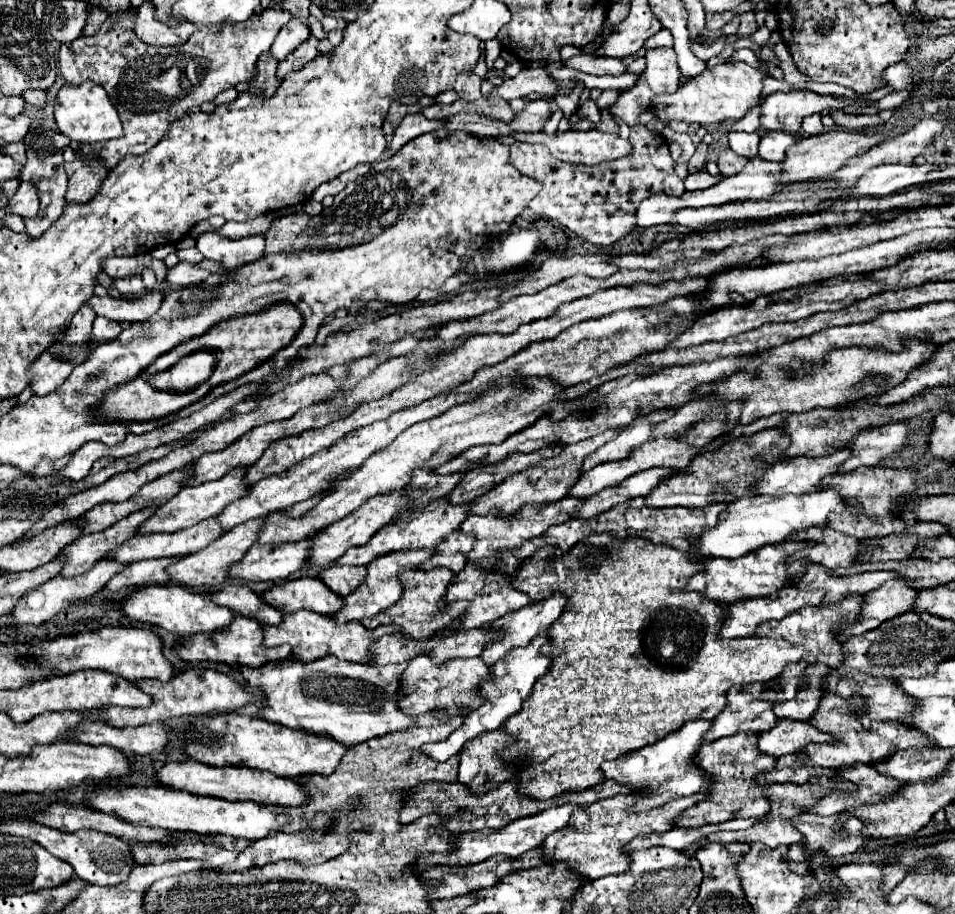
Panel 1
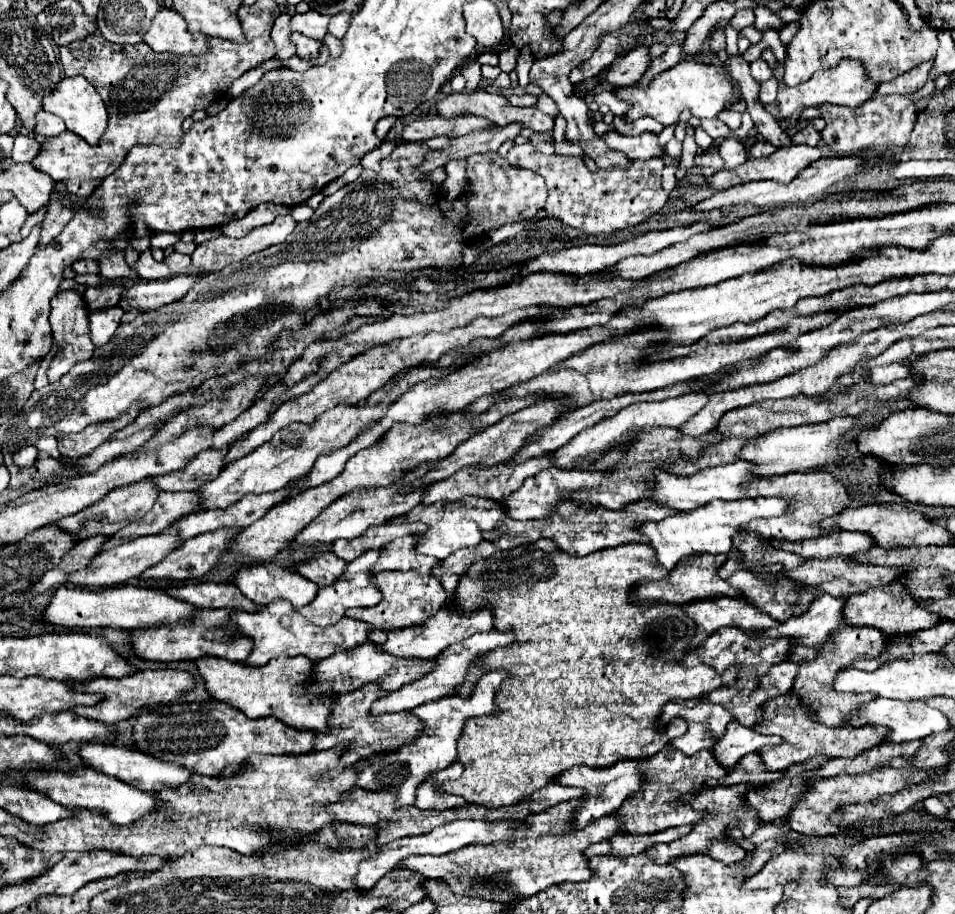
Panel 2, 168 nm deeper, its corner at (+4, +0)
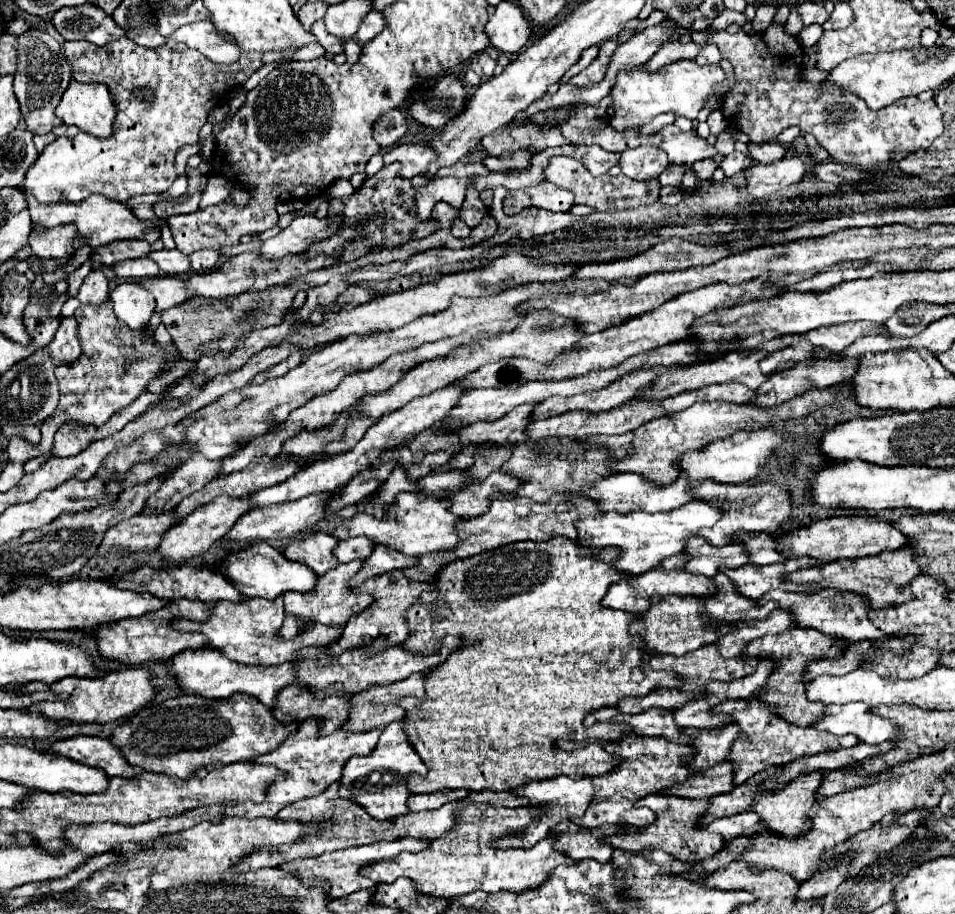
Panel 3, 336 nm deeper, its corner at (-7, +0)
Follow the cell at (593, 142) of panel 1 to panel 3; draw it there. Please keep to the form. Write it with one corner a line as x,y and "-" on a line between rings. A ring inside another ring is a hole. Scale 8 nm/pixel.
667,125
659,131
659,135
661,135
659,147
669,155
669,163
691,167
695,161
717,155
715,147
705,143
705,139
701,139
695,131
681,133
679,127

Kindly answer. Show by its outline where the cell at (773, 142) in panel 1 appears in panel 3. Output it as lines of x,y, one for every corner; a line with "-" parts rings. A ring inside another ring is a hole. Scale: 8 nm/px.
777,141
767,143
749,143
749,155
759,163
773,163
775,159
781,159
785,155
785,145

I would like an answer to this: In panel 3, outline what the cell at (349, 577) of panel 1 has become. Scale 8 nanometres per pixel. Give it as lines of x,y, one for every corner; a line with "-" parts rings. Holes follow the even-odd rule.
317,531
309,537
293,541
287,547
285,557
311,567
317,575
325,575
329,569
335,569
339,565
339,561
333,555
335,545
337,545
337,539
333,535
325,535

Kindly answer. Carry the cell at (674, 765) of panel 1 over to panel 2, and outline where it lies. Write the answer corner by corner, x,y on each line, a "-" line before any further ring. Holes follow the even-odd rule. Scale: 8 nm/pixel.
626,761
626,763
616,763
608,769
592,769
592,767
572,767
568,771
564,771
562,775
558,775
554,779
554,783
564,785
564,787
580,787
584,789
584,803
580,805
580,809
574,813
574,821
572,827
586,827
590,821
596,821
604,815
612,815
614,811
620,809
620,805
632,797
638,789
640,789
640,771
638,771
640,761

